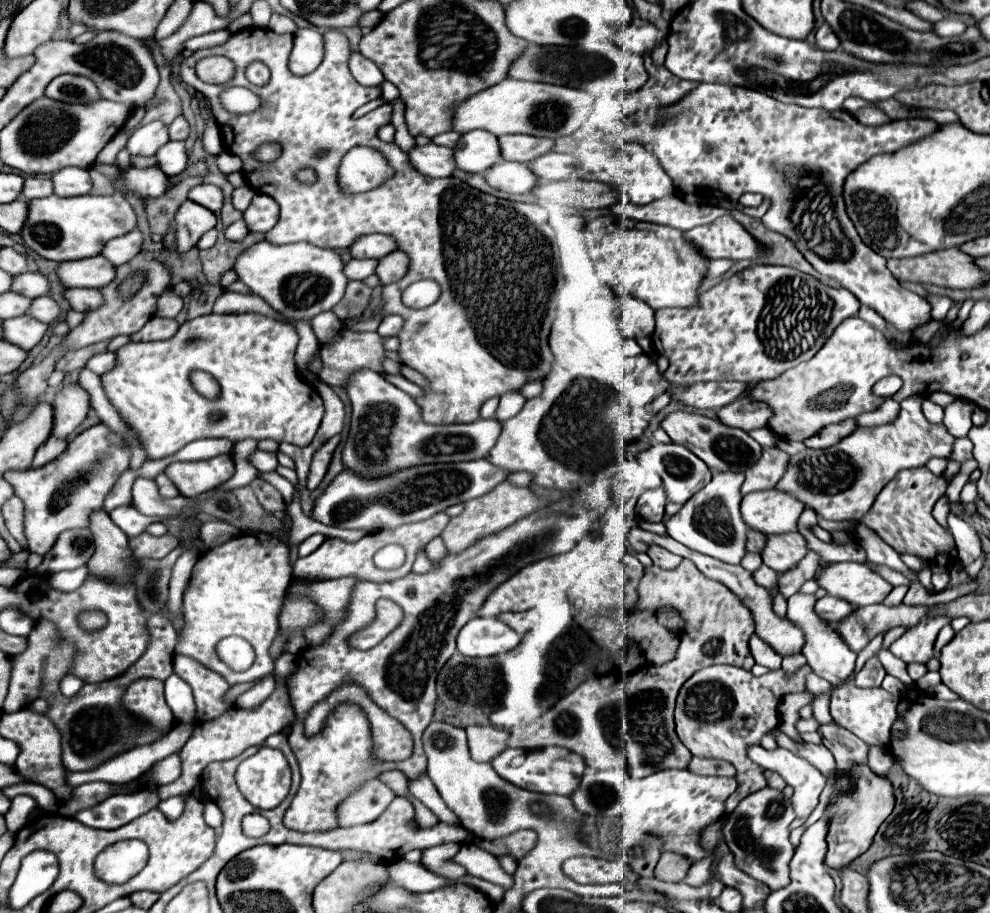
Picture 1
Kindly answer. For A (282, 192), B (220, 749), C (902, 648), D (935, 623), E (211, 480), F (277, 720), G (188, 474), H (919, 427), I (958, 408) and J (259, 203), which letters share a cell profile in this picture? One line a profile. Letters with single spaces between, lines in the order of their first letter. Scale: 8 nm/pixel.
A
B F
C D
E G
H
I
J

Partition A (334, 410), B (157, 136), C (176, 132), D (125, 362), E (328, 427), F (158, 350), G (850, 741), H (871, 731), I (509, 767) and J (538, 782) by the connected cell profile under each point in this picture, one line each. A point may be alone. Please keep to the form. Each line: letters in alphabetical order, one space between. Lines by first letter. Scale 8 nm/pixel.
A E
B
C
D F
G
H
I J

